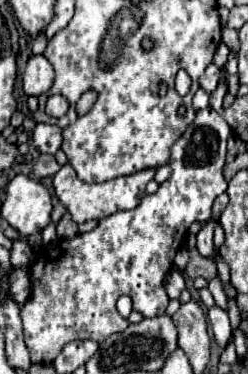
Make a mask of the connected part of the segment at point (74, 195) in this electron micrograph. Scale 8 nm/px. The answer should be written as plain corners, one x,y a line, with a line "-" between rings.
63,165
59,169
59,173
53,177
53,187
55,187
55,195
67,207
73,221
83,223
87,219
103,219
103,217
109,217
117,211
135,209
145,195
145,185
153,177
155,177
155,169
143,169
143,171
137,171
137,173
127,175
127,177
117,177
117,179
111,179
111,181
105,181
105,183
91,185
91,183
81,181
71,165

